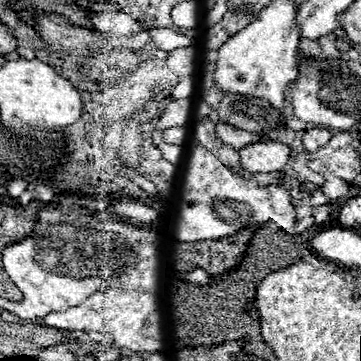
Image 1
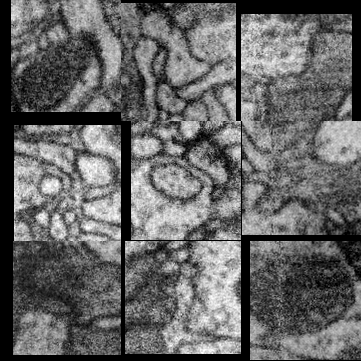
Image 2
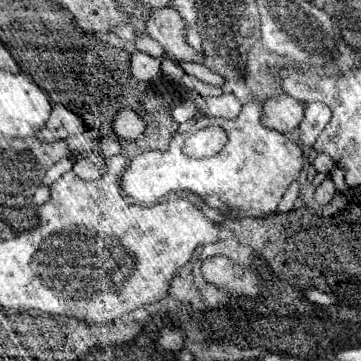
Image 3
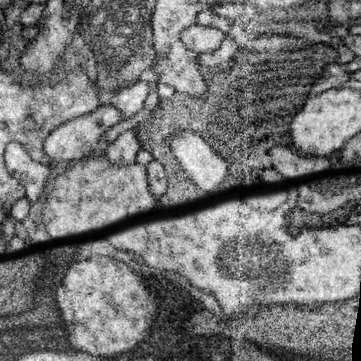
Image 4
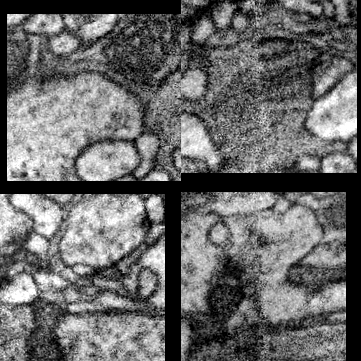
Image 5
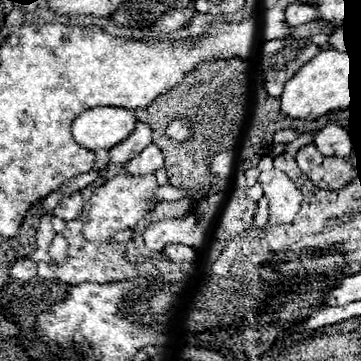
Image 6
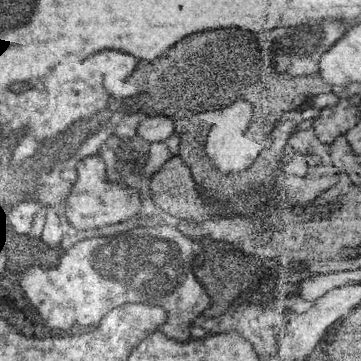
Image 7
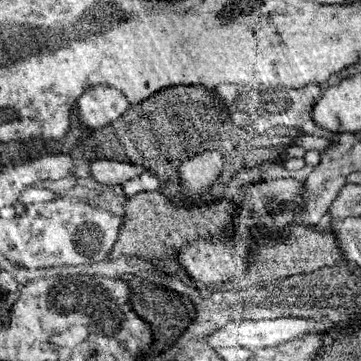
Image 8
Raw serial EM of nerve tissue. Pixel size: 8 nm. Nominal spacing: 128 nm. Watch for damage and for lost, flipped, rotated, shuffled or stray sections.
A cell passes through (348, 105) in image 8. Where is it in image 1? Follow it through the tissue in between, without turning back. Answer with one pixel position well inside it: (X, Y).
(32, 97)

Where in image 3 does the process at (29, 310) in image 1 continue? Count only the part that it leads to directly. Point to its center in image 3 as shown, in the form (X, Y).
(70, 265)

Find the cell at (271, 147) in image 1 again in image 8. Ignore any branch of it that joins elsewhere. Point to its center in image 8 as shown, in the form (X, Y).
(99, 106)

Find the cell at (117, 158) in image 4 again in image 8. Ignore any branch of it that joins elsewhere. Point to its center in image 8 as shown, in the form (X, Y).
(110, 174)

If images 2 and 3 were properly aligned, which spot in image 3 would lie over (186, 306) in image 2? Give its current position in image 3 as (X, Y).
(191, 277)

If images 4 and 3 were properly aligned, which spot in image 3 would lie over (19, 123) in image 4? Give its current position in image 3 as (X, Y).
(321, 81)

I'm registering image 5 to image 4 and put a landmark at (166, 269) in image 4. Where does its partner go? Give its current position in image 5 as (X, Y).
(189, 319)

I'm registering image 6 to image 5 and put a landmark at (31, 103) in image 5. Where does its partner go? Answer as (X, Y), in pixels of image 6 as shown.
(16, 74)

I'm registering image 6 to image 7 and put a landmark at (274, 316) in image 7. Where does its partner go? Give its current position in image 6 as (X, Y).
(245, 339)

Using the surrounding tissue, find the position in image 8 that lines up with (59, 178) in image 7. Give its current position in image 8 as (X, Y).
(19, 213)

